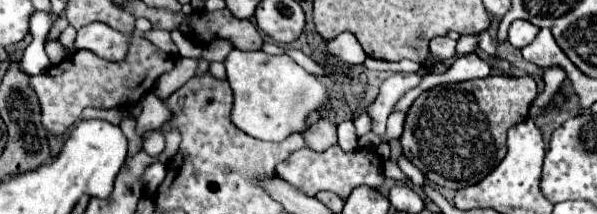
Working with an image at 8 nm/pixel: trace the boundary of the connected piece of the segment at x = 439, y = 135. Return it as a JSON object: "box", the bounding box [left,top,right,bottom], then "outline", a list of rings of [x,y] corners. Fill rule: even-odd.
{"box":[401,74,537,190],"outline":[[[499,74],[479,82],[431,88],[411,104],[405,116],[401,150],[433,184],[451,190],[473,186],[501,162],[507,130],[527,120],[535,96],[537,86],[527,74],[519,78]]]}

